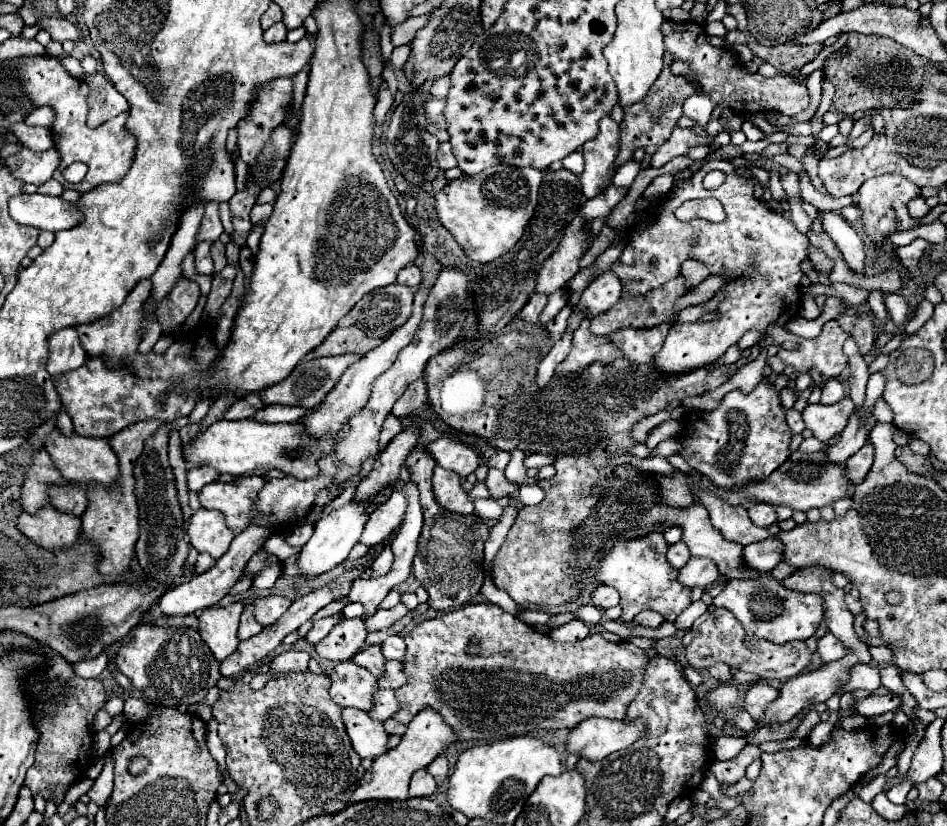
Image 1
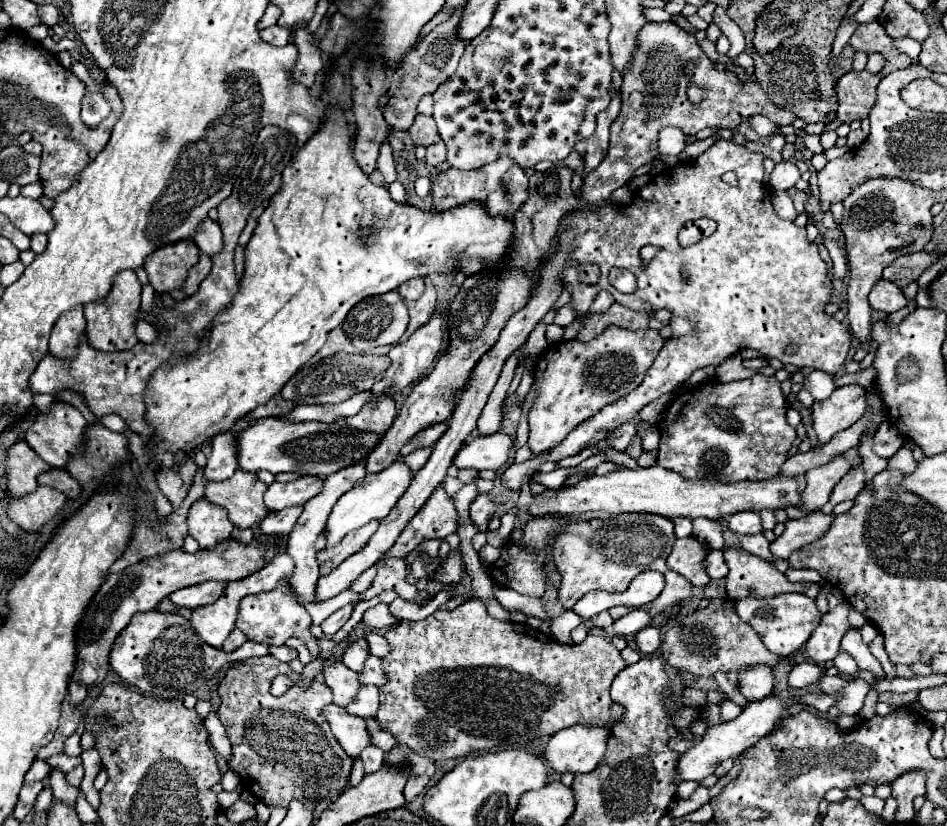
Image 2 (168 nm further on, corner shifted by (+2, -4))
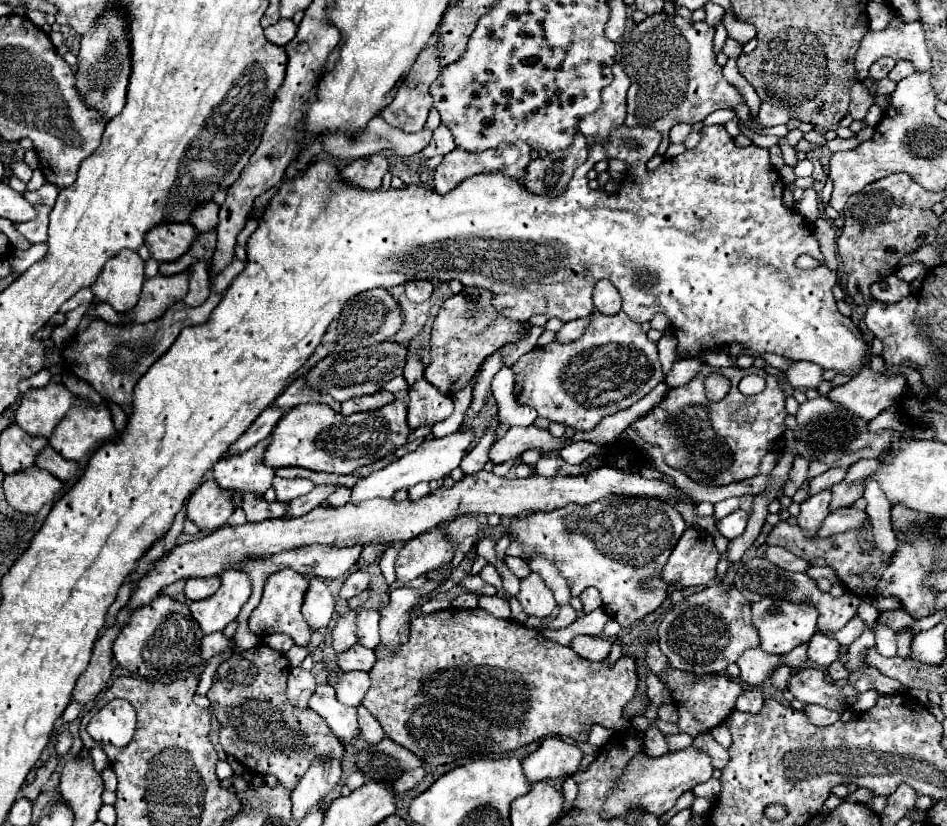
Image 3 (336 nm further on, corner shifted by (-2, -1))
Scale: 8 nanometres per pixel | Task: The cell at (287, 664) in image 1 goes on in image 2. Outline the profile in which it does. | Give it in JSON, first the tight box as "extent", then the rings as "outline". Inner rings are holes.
{"extent":[268,646,298,662],"outline":[[[270,646],[268,652],[272,656],[276,656],[280,662],[292,662],[294,658],[298,658],[298,652],[294,648],[288,648],[288,646]]]}

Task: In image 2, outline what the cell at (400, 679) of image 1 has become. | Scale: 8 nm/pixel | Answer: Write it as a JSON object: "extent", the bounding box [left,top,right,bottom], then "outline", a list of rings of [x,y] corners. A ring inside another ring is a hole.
{"extent":[358,654,388,686],"outline":[[[372,654],[364,662],[364,672],[358,672],[358,676],[360,676],[362,684],[374,684],[374,686],[382,686],[388,680],[384,670],[382,670],[382,660],[372,656]]]}

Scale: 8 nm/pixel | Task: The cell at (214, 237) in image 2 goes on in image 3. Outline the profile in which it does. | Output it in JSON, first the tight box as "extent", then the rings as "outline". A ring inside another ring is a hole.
{"extent":[192,201,218,233],"outline":[[[210,201],[208,205],[200,205],[200,209],[196,209],[196,213],[192,213],[192,221],[194,229],[198,233],[206,233],[218,227],[218,205],[214,201]]]}

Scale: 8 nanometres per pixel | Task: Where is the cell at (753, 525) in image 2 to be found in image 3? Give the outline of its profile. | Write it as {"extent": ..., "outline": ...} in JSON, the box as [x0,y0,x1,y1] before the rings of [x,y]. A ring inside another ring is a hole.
{"extent":[718,509,748,539],"outline":[[[738,509],[734,513],[730,513],[728,517],[724,517],[720,523],[718,523],[718,531],[726,537],[726,539],[734,539],[738,535],[744,533],[746,529],[746,523],[748,523],[748,513]]]}

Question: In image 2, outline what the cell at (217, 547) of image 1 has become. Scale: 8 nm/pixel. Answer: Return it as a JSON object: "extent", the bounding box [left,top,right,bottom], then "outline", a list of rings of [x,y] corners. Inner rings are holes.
{"extent":[188,498,234,548],"outline":[[[200,498],[190,506],[188,512],[188,532],[200,544],[200,548],[214,548],[220,540],[226,540],[234,524],[228,520],[228,514],[208,500]]]}

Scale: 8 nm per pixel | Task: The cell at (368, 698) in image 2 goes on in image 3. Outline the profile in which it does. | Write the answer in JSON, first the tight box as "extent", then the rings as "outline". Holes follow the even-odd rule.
{"extent":[336,673,370,707],"outline":[[[344,673],[344,681],[340,681],[340,685],[336,687],[336,697],[344,705],[360,707],[368,689],[370,689],[368,673]]]}

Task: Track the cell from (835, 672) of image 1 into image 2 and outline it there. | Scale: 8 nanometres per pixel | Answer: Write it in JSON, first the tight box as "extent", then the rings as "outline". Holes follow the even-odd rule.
{"extent":[676,696,788,782],"outline":[[[768,696],[760,702],[748,704],[736,720],[708,726],[706,732],[702,734],[702,740],[696,742],[684,754],[680,754],[680,764],[676,764],[680,768],[680,780],[696,780],[696,782],[704,780],[706,776],[710,776],[716,770],[716,766],[722,760],[738,758],[746,748],[754,746],[756,740],[760,740],[762,736],[772,732],[778,726],[778,720],[784,716],[788,716],[788,706],[782,700],[778,700],[776,696]]]}

